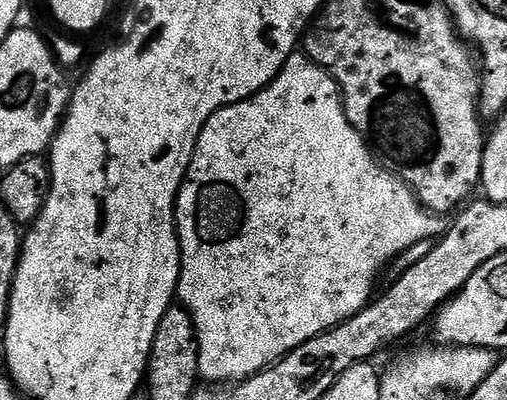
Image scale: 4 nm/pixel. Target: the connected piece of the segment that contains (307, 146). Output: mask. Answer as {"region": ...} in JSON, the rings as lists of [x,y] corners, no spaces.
{"region":[[[294,52],[270,86],[247,100],[216,110],[209,117],[199,132],[185,183],[177,193],[175,215],[177,238],[181,241],[181,281],[177,283],[176,297],[180,301],[182,298],[181,302],[197,329],[199,375],[204,381],[205,378],[209,381],[206,383],[245,382],[272,366],[285,354],[299,348],[299,344],[307,344],[307,340],[343,324],[369,305],[374,297],[373,285],[377,282],[377,273],[384,262],[392,263],[417,242],[428,242],[445,233],[446,219],[426,210],[407,183],[388,169],[380,170],[376,161],[378,159],[367,145],[365,137],[347,120],[337,81],[322,66],[316,66],[304,52]]]}

